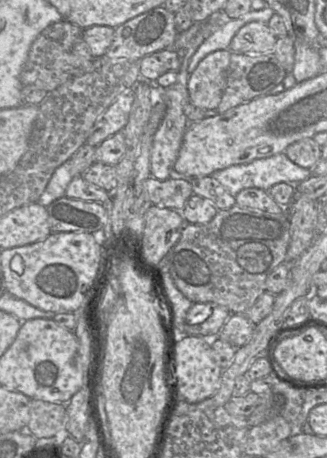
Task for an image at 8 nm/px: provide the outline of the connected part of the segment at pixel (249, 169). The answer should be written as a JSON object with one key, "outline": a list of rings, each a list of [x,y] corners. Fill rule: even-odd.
{"outline":[[[282,152],[248,164],[229,166],[211,176],[236,197],[246,188],[269,191],[274,185],[282,182],[296,186],[311,175],[311,169],[295,164]]]}

